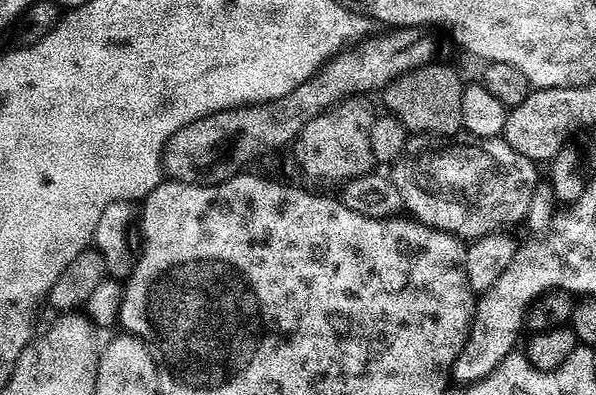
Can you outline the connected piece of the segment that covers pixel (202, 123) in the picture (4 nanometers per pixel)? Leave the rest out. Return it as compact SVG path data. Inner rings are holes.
M417 28L392 29L390 32L385 32L385 35L366 54L361 54L358 58L349 58L346 62L334 61L302 86L296 86L287 96L279 96L270 102L257 102L254 106L236 106L230 110L220 110L179 128L179 132L171 135L163 147L160 165L164 173L178 182L194 182L200 186L213 186L216 182L225 182L228 178L234 178L246 168L252 167L249 165L256 158L261 158L272 150L281 150L285 145L286 149L296 142L299 132L303 132L303 128L311 124L315 116L319 116L330 106L335 106L350 96L368 95L368 90L380 91L400 74L406 74L417 66L426 65L432 59L429 57L433 54L433 46L421 34L424 33Z

